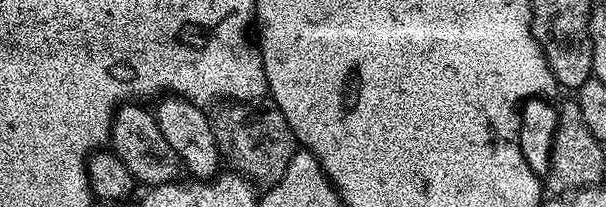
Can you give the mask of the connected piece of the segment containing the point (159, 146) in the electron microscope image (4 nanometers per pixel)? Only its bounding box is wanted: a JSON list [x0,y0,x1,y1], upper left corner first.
[111,101,183,189]

